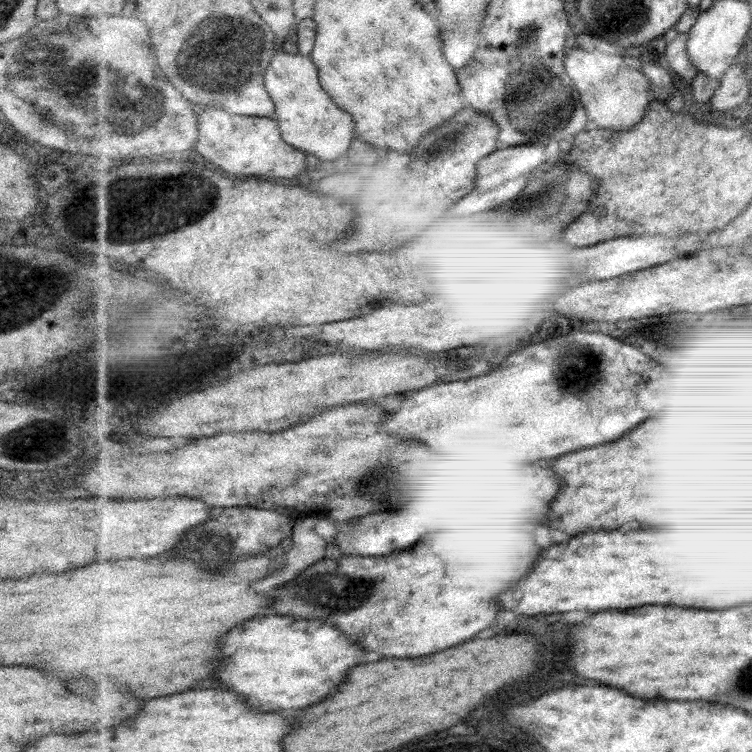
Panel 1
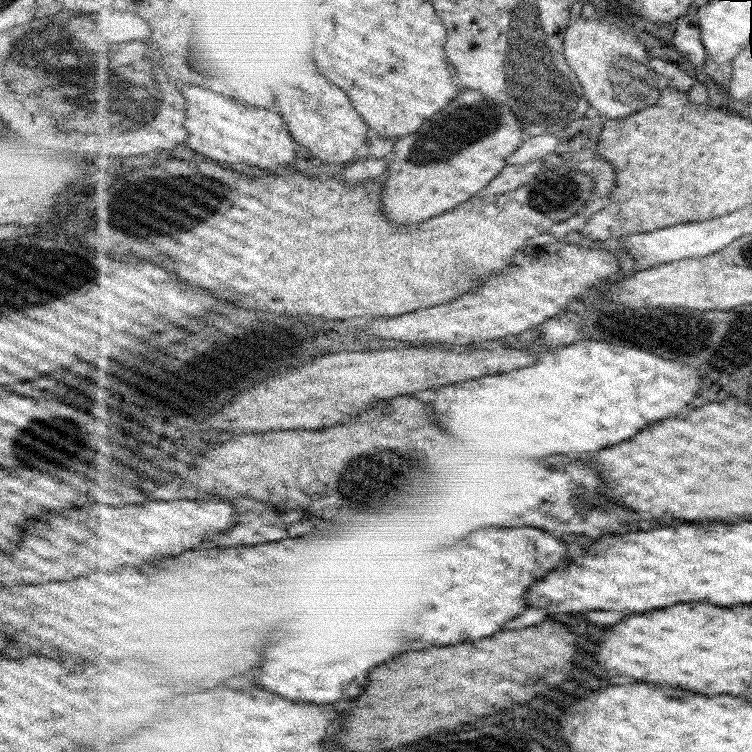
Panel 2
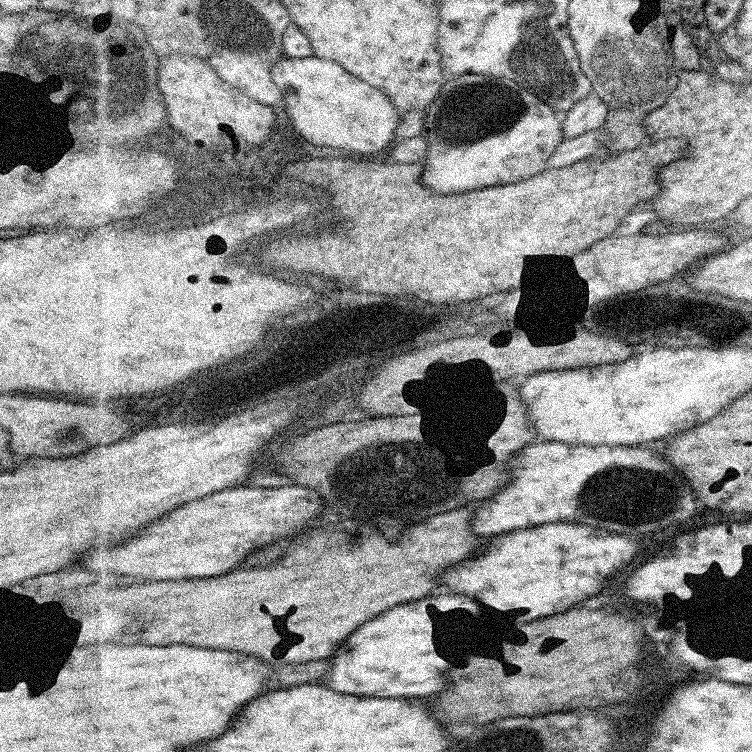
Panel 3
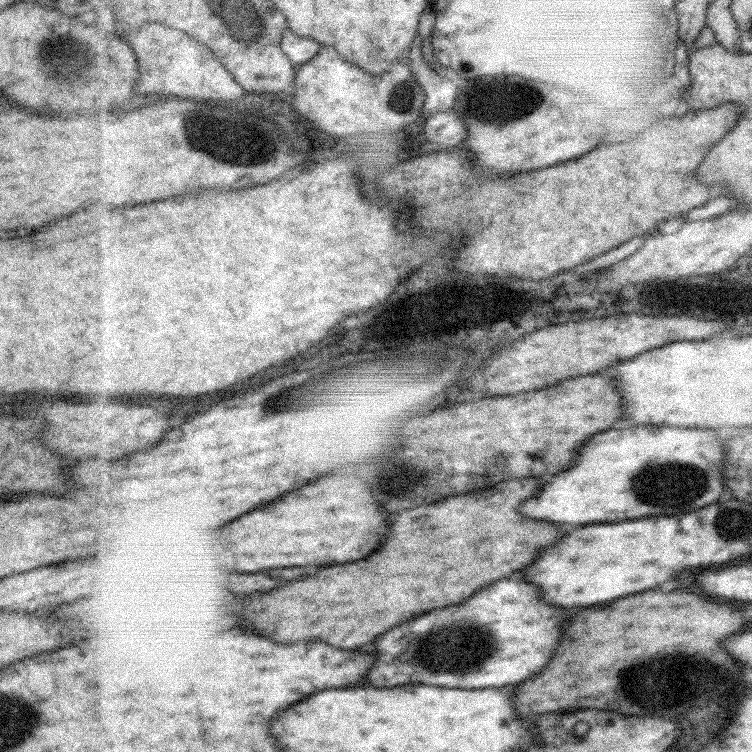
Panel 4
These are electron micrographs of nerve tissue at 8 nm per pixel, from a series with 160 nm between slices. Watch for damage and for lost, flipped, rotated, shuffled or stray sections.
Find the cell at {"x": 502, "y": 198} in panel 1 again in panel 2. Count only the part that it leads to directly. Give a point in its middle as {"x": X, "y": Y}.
{"x": 515, "y": 177}

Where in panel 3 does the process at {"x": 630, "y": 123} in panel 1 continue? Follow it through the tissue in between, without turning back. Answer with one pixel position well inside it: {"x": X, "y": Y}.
{"x": 625, "y": 45}

